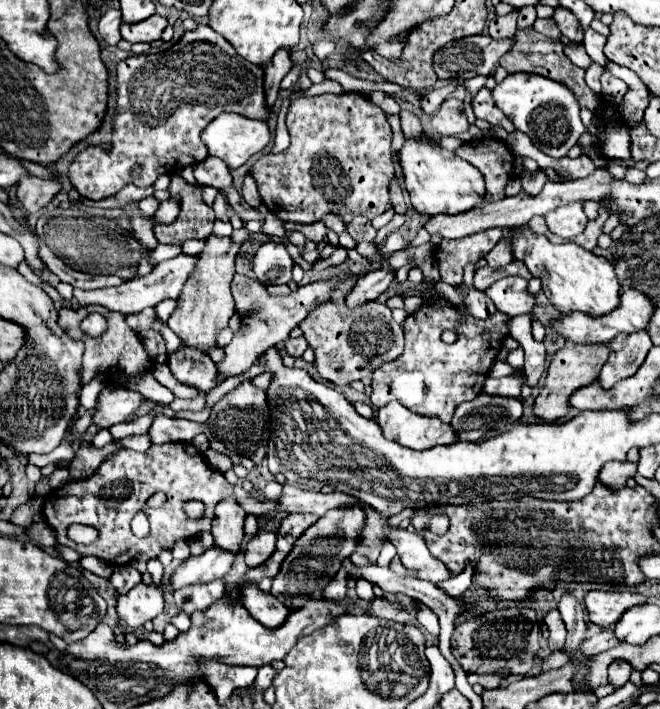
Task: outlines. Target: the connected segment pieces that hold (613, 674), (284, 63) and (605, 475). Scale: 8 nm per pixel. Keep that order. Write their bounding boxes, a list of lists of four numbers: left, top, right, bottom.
[[608,660,632,688],[264,50,292,106],[598,460,638,490]]

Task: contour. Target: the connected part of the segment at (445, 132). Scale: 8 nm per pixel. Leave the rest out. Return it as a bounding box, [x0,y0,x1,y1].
[432,98,470,136]

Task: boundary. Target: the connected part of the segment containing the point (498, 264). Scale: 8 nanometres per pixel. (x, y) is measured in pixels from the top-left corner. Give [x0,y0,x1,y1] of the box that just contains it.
[486,238,514,268]

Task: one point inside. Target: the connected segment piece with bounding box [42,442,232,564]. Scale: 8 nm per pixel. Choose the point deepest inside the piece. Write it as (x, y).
(177, 469)

